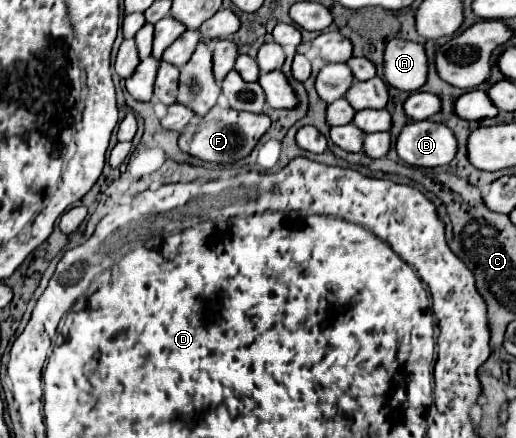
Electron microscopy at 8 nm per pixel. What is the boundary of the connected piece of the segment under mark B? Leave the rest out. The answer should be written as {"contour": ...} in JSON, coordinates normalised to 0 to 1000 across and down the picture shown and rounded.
{"contour":[[[833,272],[791,281],[767,317],[771,358],[798,381],[849,381],[884,354],[880,304]]]}

